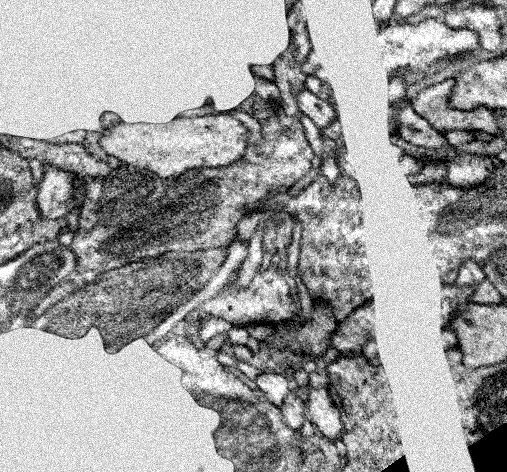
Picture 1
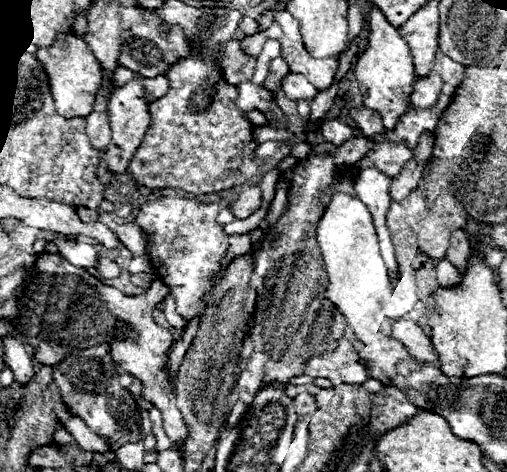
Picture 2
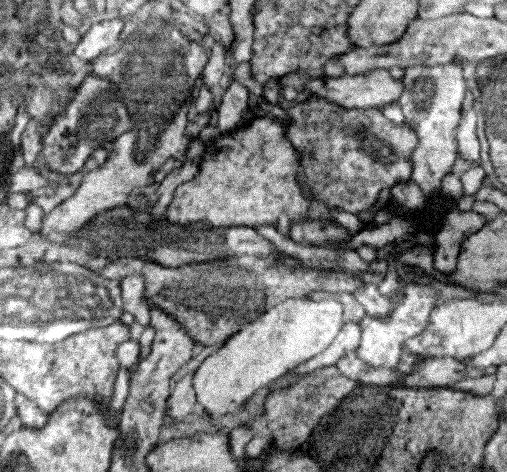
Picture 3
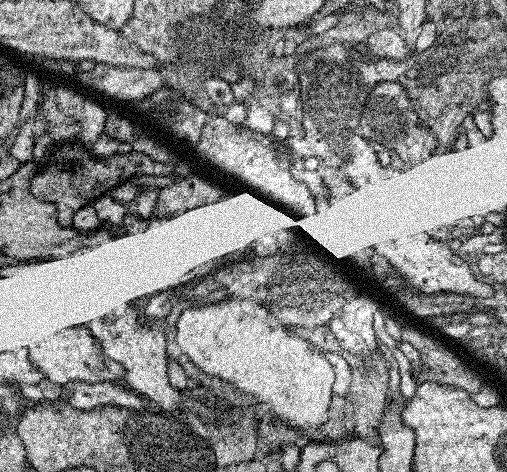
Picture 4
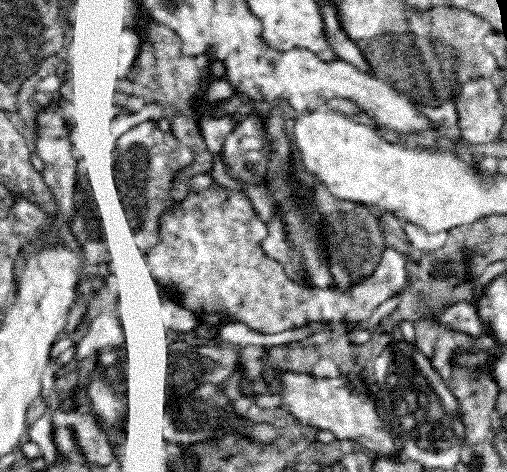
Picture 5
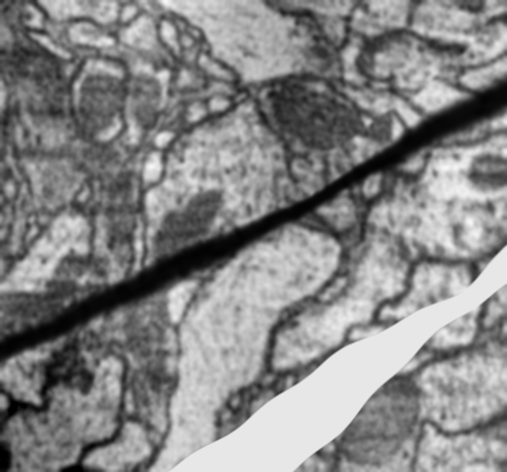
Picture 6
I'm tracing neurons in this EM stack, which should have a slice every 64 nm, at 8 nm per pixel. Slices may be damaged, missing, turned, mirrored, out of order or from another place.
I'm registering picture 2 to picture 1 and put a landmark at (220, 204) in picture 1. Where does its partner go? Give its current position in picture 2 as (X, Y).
(283, 253)

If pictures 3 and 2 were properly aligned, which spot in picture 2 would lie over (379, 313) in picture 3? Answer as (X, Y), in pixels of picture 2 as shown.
(352, 151)

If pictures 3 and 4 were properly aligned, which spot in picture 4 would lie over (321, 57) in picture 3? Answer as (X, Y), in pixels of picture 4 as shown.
(168, 50)

